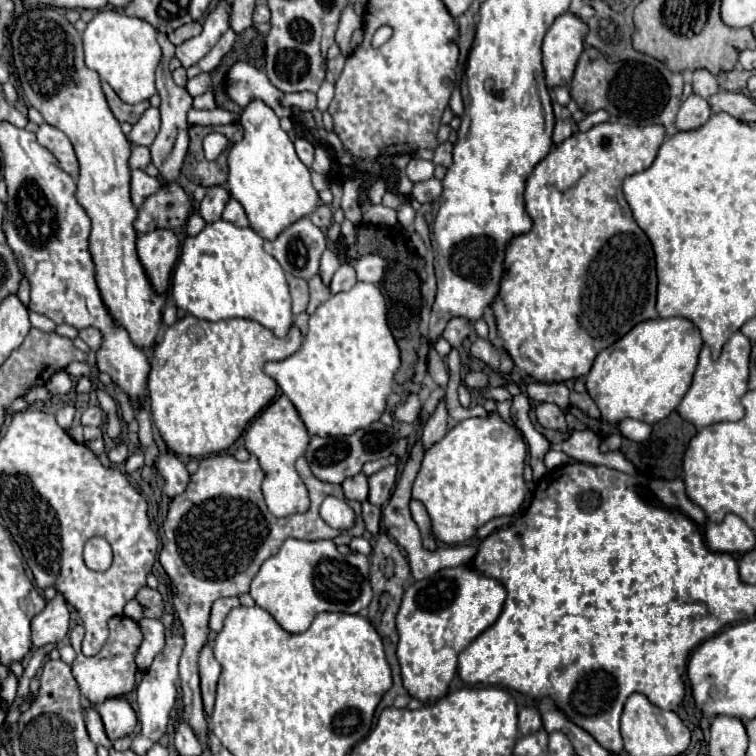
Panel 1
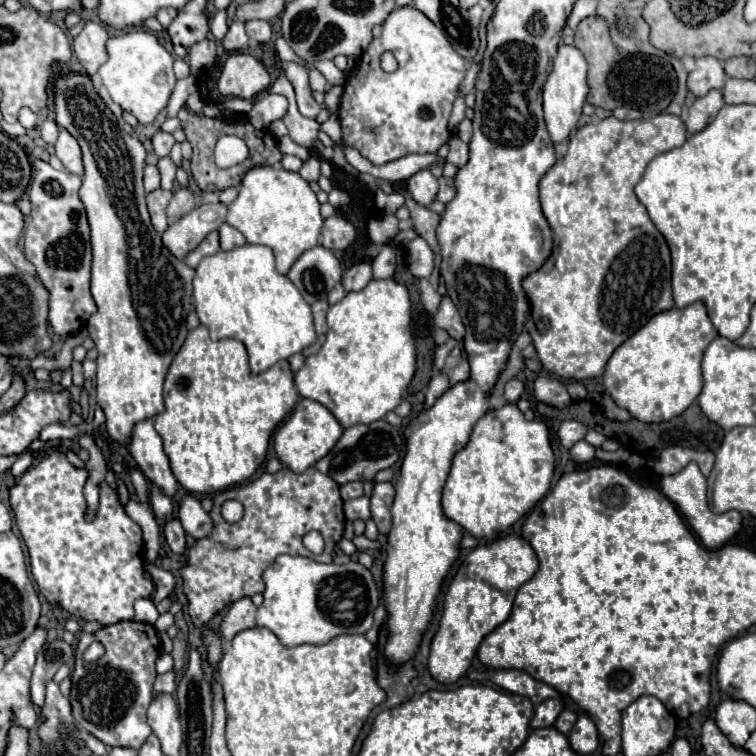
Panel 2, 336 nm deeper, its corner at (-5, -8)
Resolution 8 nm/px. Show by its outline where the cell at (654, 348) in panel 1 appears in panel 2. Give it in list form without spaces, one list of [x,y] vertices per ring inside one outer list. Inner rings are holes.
[[[694,302],[682,310],[670,308],[652,316],[652,320],[642,326],[636,334],[632,334],[622,346],[614,350],[606,364],[604,372],[604,388],[614,398],[620,408],[626,408],[640,422],[666,422],[674,416],[680,416],[700,394],[702,390],[702,370],[700,362],[706,346],[718,336],[718,330],[712,326],[710,338],[710,318],[704,302]]]

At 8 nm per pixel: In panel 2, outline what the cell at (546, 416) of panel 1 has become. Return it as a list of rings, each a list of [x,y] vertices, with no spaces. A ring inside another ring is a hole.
[[[540,376],[534,380],[534,396],[536,400],[546,402],[556,408],[564,408],[572,402],[564,382],[558,378],[548,378],[548,376]]]

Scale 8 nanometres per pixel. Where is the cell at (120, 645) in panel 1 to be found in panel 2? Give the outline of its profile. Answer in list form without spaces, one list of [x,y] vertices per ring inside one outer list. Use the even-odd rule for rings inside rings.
[[[118,622],[104,626],[94,634],[82,632],[76,648],[76,668],[70,678],[70,706],[74,722],[102,740],[106,746],[138,750],[152,734],[146,724],[146,710],[152,702],[152,684],[158,676],[154,662],[160,652],[162,646],[158,640],[158,632],[150,624]],[[92,640],[100,640],[106,652],[96,662],[84,664],[82,654],[92,644]]]

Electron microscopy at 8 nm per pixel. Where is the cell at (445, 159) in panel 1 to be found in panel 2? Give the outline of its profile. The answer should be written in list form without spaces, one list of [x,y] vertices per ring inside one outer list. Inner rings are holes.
[[[458,136],[450,140],[450,152],[446,156],[446,162],[456,164],[458,168],[462,168],[468,162],[468,144],[464,144]]]

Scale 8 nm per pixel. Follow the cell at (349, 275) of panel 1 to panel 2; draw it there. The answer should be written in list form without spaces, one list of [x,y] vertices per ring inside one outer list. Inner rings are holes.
[[[358,262],[358,264],[350,266],[350,268],[344,272],[342,286],[344,286],[346,292],[362,290],[370,280],[372,280],[372,268],[370,268],[370,264],[368,264],[368,262]]]

